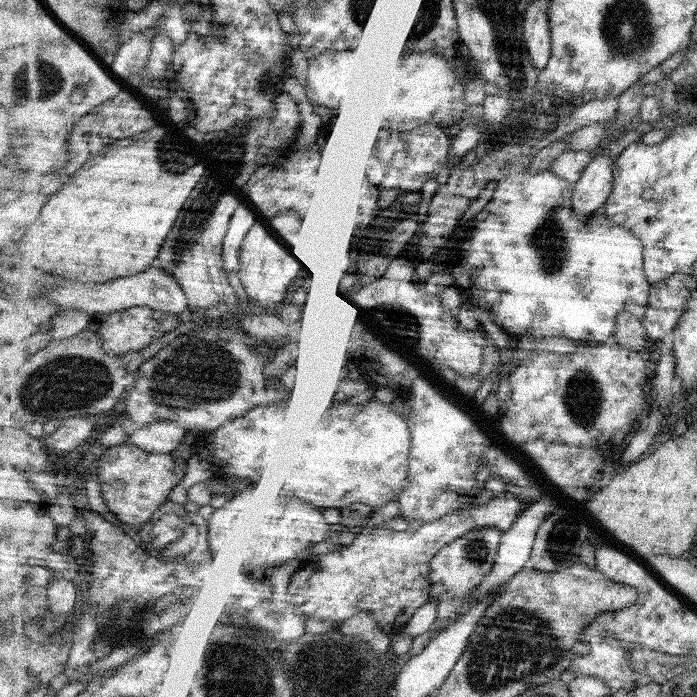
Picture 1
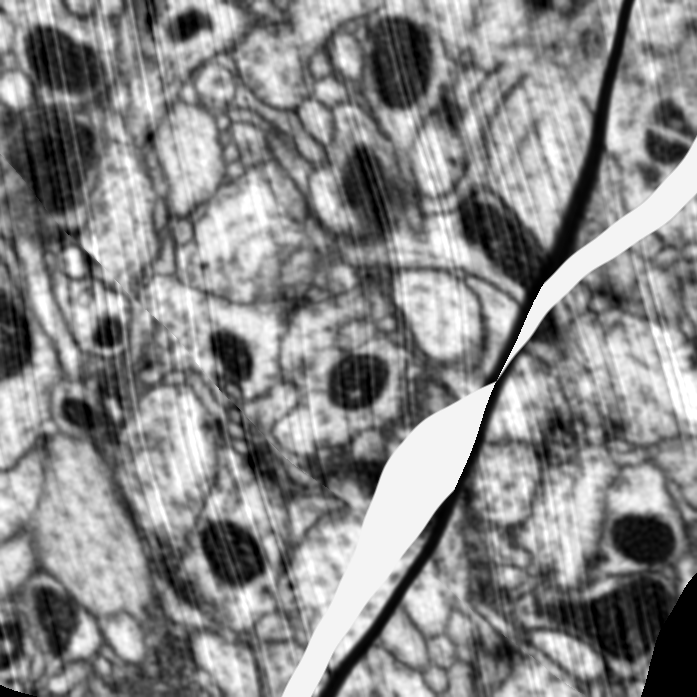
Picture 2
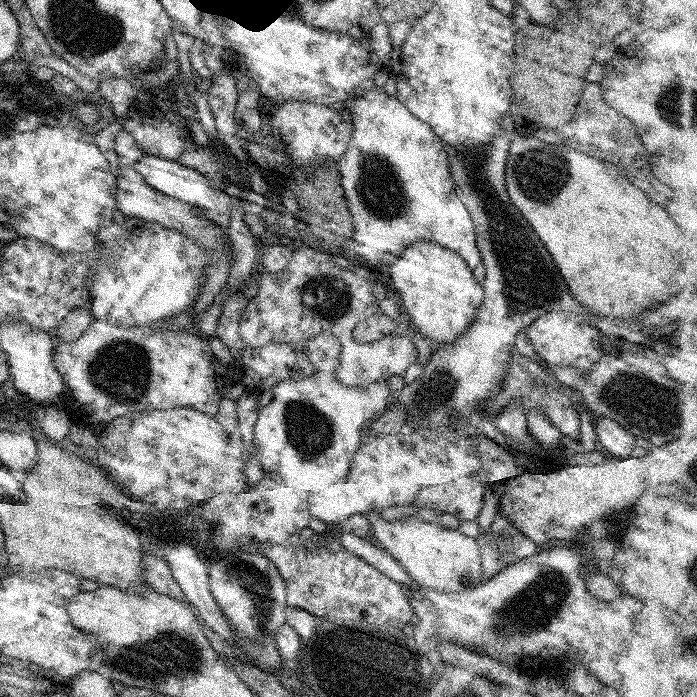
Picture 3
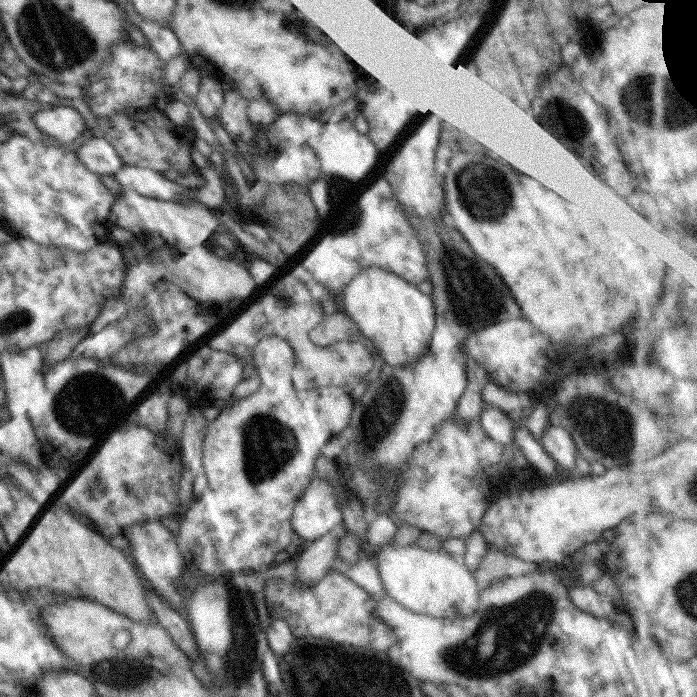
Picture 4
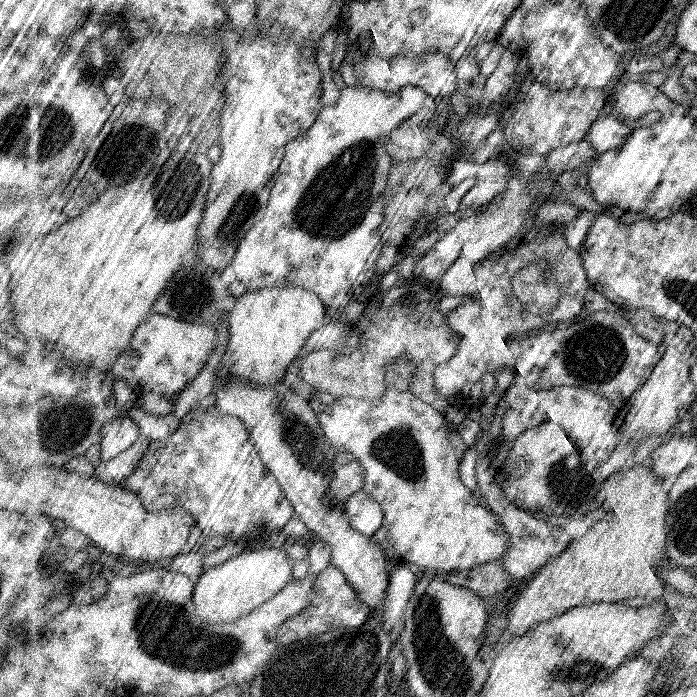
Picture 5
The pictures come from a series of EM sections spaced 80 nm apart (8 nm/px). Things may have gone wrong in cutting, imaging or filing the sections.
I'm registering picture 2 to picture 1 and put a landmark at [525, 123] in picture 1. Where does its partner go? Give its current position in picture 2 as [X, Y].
[483, 598]

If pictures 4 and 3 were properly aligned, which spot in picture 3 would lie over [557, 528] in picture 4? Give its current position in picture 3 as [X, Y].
[569, 510]

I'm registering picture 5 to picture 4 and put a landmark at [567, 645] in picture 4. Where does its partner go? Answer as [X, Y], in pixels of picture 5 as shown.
[108, 637]

